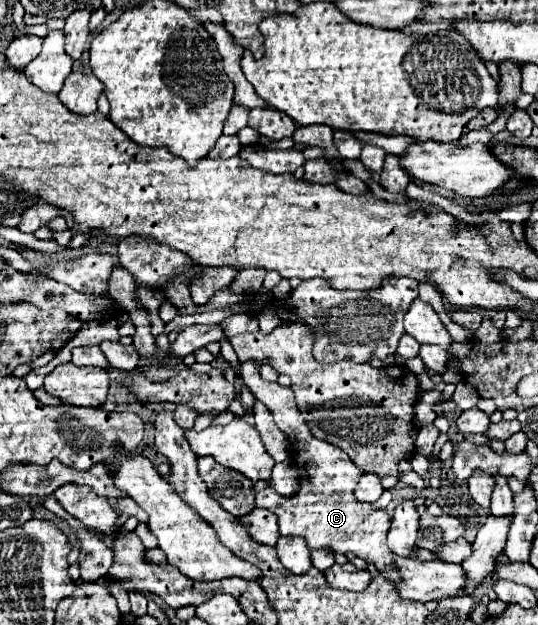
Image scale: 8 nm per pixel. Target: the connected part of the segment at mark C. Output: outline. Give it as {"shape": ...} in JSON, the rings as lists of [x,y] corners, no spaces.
{"shape":[[[246,360],[240,364],[240,374],[250,392],[266,404],[272,412],[276,426],[286,432],[292,444],[292,458],[300,474],[300,488],[292,496],[280,496],[272,486],[256,494],[256,506],[266,508],[278,516],[278,526],[282,536],[302,536],[308,542],[310,550],[332,550],[332,552],[352,552],[354,556],[372,562],[380,576],[384,576],[392,586],[400,584],[400,574],[394,564],[396,554],[388,548],[388,512],[376,510],[370,502],[358,502],[354,496],[356,480],[362,478],[364,470],[360,470],[344,450],[318,440],[312,436],[308,424],[304,422],[300,410],[294,402],[294,392],[290,388],[282,388],[276,382],[262,380],[258,372],[256,360]]]}

